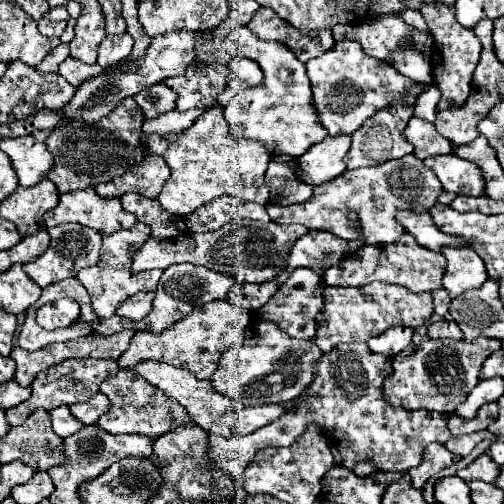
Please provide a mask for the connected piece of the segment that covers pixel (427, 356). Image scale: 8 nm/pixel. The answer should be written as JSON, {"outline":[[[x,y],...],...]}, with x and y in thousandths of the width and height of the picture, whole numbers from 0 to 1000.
{"outline":[[[950,669],[942,681],[927,681],[919,673],[839,673],[819,681],[812,692],[776,712],[780,740],[768,748],[768,756],[760,756],[760,792],[772,804],[788,804],[812,815],[851,812],[871,819],[899,819],[927,788],[927,780],[935,780],[935,772],[954,756],[954,724],[990,688],[994,681],[986,673],[966,669]]]}

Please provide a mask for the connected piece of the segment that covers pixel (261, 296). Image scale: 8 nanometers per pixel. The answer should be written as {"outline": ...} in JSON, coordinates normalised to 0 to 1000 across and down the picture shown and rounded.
{"outline":[[[554,554],[526,558],[522,565],[506,565],[506,569],[474,562],[474,565],[466,565],[458,573],[454,597],[466,601],[470,609],[478,609],[478,613],[510,617],[510,613],[518,613],[534,597],[534,589],[550,577],[550,569],[554,569]]]}

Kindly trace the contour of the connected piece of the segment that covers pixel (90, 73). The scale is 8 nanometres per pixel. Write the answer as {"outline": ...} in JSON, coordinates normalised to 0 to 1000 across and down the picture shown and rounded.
{"outline":[[[133,113],[121,129],[117,129],[117,145],[145,169],[157,173],[161,165],[169,165],[173,157],[204,145],[204,137],[188,125],[188,129],[173,129],[149,113]]]}

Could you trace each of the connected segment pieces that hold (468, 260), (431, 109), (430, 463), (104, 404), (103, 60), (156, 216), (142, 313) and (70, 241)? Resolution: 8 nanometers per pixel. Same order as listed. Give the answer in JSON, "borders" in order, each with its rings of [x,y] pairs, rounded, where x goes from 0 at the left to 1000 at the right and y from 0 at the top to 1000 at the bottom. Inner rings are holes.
{"borders":[[[[879,494],[887,514],[887,538],[879,550],[879,569],[903,593],[931,573],[950,573],[966,558],[962,522],[938,494]]],[[[851,169],[851,177],[827,192],[819,208],[819,232],[859,244],[867,228],[867,204],[871,204],[871,177],[863,169]]],[[[855,879],[855,883],[843,891],[843,899],[839,899],[839,919],[835,919],[831,927],[823,927],[823,931],[812,935],[812,942],[819,942],[819,966],[835,970],[839,958],[843,958],[851,946],[867,942],[875,931],[883,931],[883,927],[907,919],[907,915],[911,915],[911,907],[903,907],[903,903],[899,903],[895,895],[887,895],[879,883]]],[[[192,780],[185,792],[177,796],[165,796],[165,800],[153,800],[153,804],[141,804],[137,815],[149,831],[157,831],[165,843],[188,843],[196,835],[196,827],[204,819],[212,819],[212,808],[220,808],[216,792],[204,784],[204,780]]],[[[240,65],[240,69],[228,69],[228,73],[212,69],[204,77],[204,85],[196,89],[196,117],[192,117],[192,125],[204,137],[236,125],[240,117],[252,113],[252,105],[260,105],[260,89],[264,89],[264,81],[260,81],[260,73],[252,65]]],[[[248,383],[240,391],[240,407],[248,419],[264,423],[272,431],[272,438],[296,446],[308,474],[323,478],[323,474],[339,474],[339,470],[351,470],[355,462],[371,458],[367,438],[359,431],[347,431],[347,427],[323,419],[323,411],[315,407],[312,395],[292,395],[272,383]]],[[[268,583],[252,597],[244,597],[244,605],[232,613],[232,625],[256,629],[256,633],[284,633],[292,629],[292,621],[300,621],[306,591],[308,583]]],[[[125,442],[117,450],[97,450],[93,462],[101,466],[97,494],[77,506],[69,518],[58,518],[46,526],[50,542],[77,565],[93,569],[101,562],[113,562],[133,550],[149,550],[157,534],[181,530],[196,522],[196,494],[200,494],[200,466],[188,454],[173,454],[157,442]]]]}

